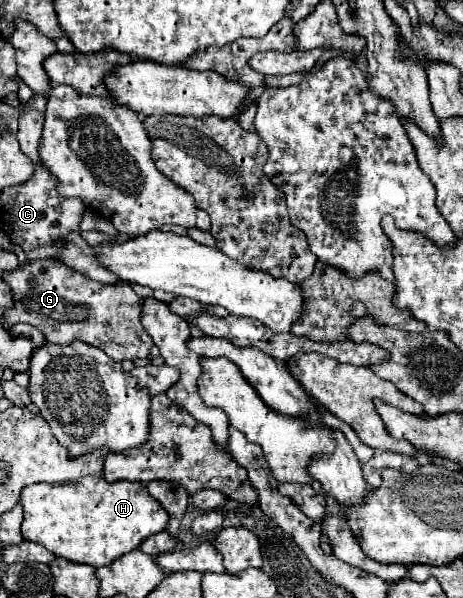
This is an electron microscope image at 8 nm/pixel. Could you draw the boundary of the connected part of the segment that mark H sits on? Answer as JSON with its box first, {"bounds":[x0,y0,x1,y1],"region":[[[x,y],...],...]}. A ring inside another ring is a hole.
{"bounds":[21,477,169,567],"region":[[[83,477],[79,481],[61,483],[61,485],[49,485],[49,483],[29,485],[23,489],[21,505],[25,511],[25,519],[21,523],[25,539],[43,545],[57,557],[65,557],[73,563],[85,563],[93,567],[111,565],[121,555],[137,549],[149,535],[165,531],[169,523],[167,511],[163,511],[157,499],[151,499],[143,483],[127,483],[127,481],[107,483],[103,477]]]}

